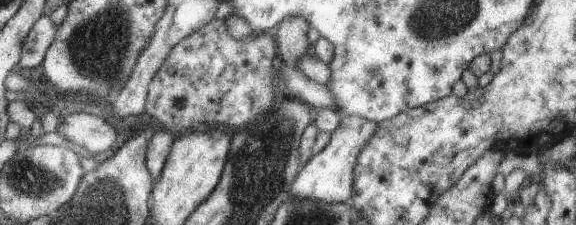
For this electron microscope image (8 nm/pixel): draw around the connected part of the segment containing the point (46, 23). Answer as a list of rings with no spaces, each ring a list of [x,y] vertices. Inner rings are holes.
[[[49,16],[38,17],[25,35],[17,65],[27,70],[41,65],[44,53],[55,37],[55,31],[55,23]]]

